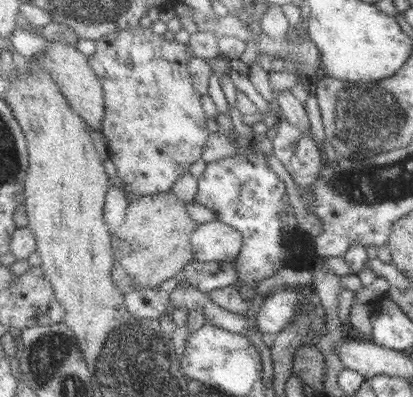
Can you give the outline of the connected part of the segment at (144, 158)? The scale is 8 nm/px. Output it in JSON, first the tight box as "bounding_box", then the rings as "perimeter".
{"bounding_box":[88,27,209,196],"perimeter":[[[141,27],[110,33],[99,39],[94,54],[88,57],[91,67],[102,80],[106,92],[106,116],[103,133],[112,151],[117,176],[126,183],[126,190],[138,196],[150,196],[172,191],[182,175],[189,173],[195,162],[203,157],[209,141],[209,125],[204,111],[202,93],[194,86],[190,65],[191,45],[187,53],[175,53],[176,41],[167,41],[151,28]]]}

